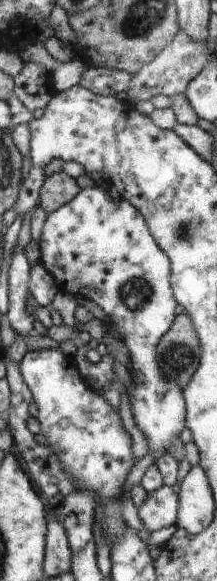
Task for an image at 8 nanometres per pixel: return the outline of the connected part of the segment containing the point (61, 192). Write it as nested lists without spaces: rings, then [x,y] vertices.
[[[58,172],[43,180],[43,186],[39,191],[39,206],[47,214],[54,213],[60,206],[67,205],[80,192],[76,180],[66,176],[64,172]]]

